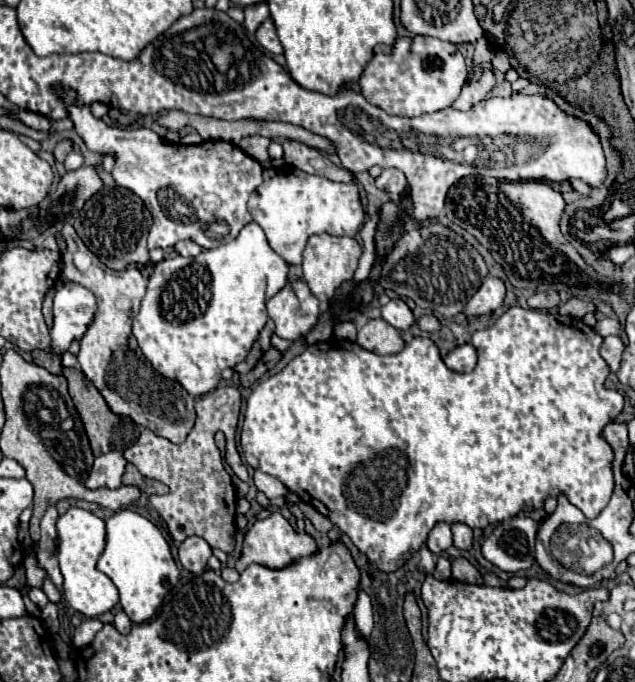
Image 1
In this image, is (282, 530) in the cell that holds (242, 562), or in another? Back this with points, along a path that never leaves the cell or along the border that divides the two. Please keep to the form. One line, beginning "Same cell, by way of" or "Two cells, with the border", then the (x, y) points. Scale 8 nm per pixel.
Same cell, by way of (258, 545)

